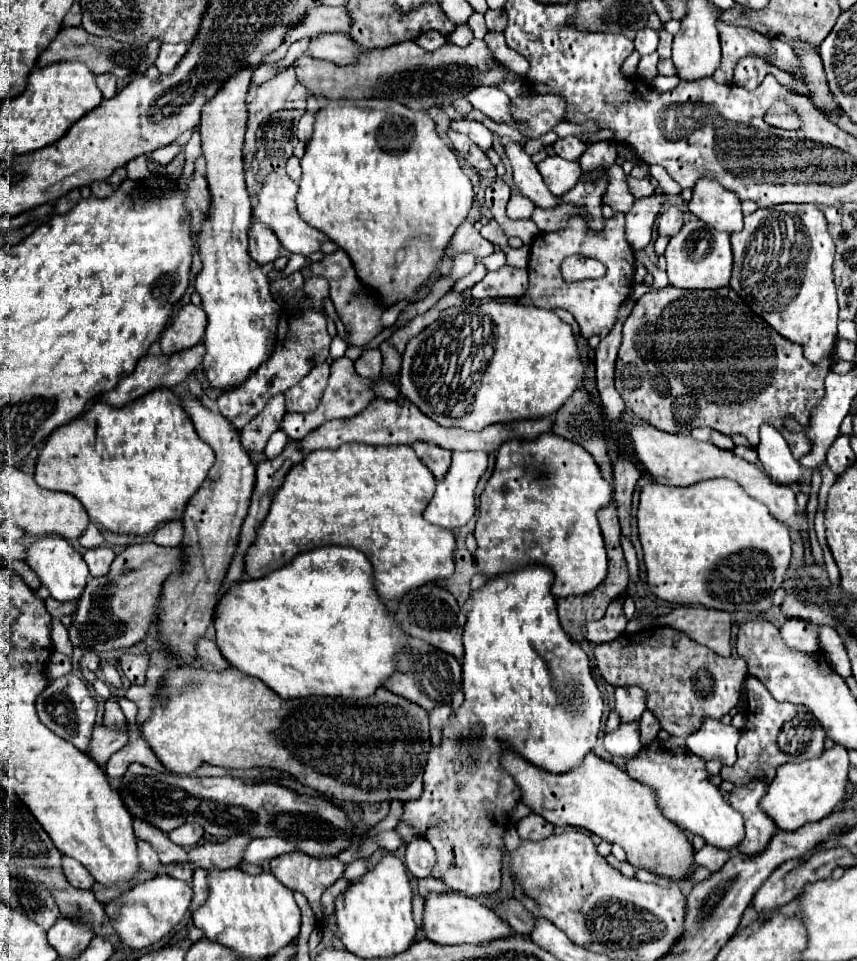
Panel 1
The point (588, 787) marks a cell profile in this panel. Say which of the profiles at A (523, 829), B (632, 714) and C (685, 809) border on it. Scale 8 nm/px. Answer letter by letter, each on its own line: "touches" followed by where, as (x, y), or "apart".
A: touches (545, 819)
B: apart
C: touches (656, 798)

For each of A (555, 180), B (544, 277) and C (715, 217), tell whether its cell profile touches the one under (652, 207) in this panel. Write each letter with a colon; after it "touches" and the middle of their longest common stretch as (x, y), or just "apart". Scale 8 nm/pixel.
A: apart
B: touches (625, 235)
C: apart

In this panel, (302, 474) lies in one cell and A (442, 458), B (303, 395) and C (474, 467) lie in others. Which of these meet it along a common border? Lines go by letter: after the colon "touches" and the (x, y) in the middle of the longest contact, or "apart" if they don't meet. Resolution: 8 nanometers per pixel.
A: touches (423, 463)
B: apart
C: touches (427, 506)

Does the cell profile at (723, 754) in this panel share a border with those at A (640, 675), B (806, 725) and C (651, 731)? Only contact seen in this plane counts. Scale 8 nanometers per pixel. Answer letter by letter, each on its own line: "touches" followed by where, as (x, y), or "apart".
A: touches (701, 724)
B: touches (736, 752)
C: apart

